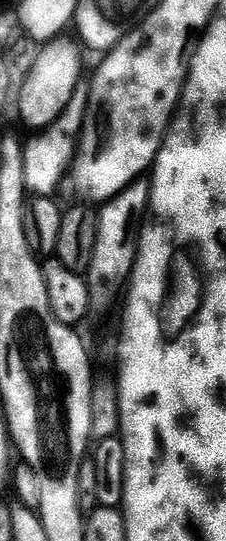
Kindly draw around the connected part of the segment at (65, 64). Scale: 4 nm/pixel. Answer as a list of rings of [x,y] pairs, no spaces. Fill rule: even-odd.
[[[57,38],[45,43],[36,56],[32,68],[23,77],[24,89],[20,92],[20,120],[31,130],[43,130],[52,125],[70,106],[70,98],[81,87],[80,75],[84,72],[84,56],[81,45],[75,39]]]

